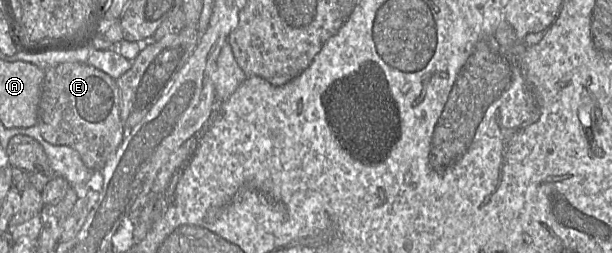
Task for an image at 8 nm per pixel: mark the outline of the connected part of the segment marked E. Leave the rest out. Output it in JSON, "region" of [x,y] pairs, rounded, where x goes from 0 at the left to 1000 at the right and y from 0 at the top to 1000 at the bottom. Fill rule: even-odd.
{"region":[[[302,99],[291,134],[278,134],[240,174],[217,237],[214,269],[190,316],[172,285],[131,245],[105,241],[74,273],[59,490],[67,538],[85,573],[114,577],[129,605],[145,668],[165,672],[198,569],[204,510],[222,498],[260,383],[276,356],[291,285],[314,217],[327,146],[322,111]]]}

